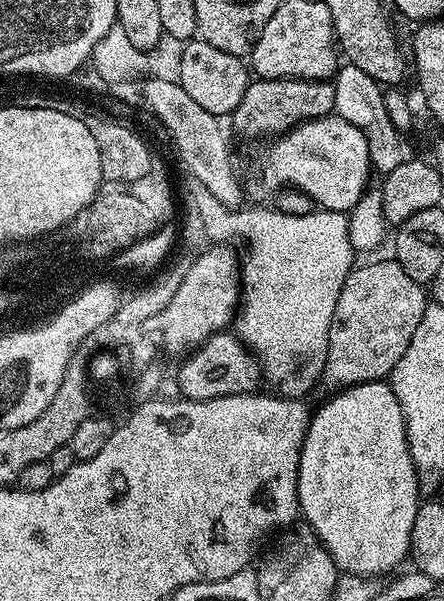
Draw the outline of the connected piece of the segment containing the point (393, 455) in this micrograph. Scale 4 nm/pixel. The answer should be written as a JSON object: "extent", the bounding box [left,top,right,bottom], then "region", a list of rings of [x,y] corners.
{"extent":[298,382,420,577],"region":[[[389,382],[361,383],[355,387],[343,387],[337,393],[331,394],[327,403],[322,403],[310,416],[310,424],[306,430],[306,440],[300,453],[300,465],[298,466],[298,506],[301,518],[318,535],[318,539],[324,545],[324,549],[330,554],[330,561],[335,568],[342,573],[356,573],[363,577],[382,577],[385,571],[390,571],[403,558],[410,554],[410,538],[412,537],[412,521],[416,521],[418,504],[420,502],[420,484],[418,471],[414,468],[414,462],[410,456],[410,446],[406,436],[406,418],[400,409],[400,401]]]}

